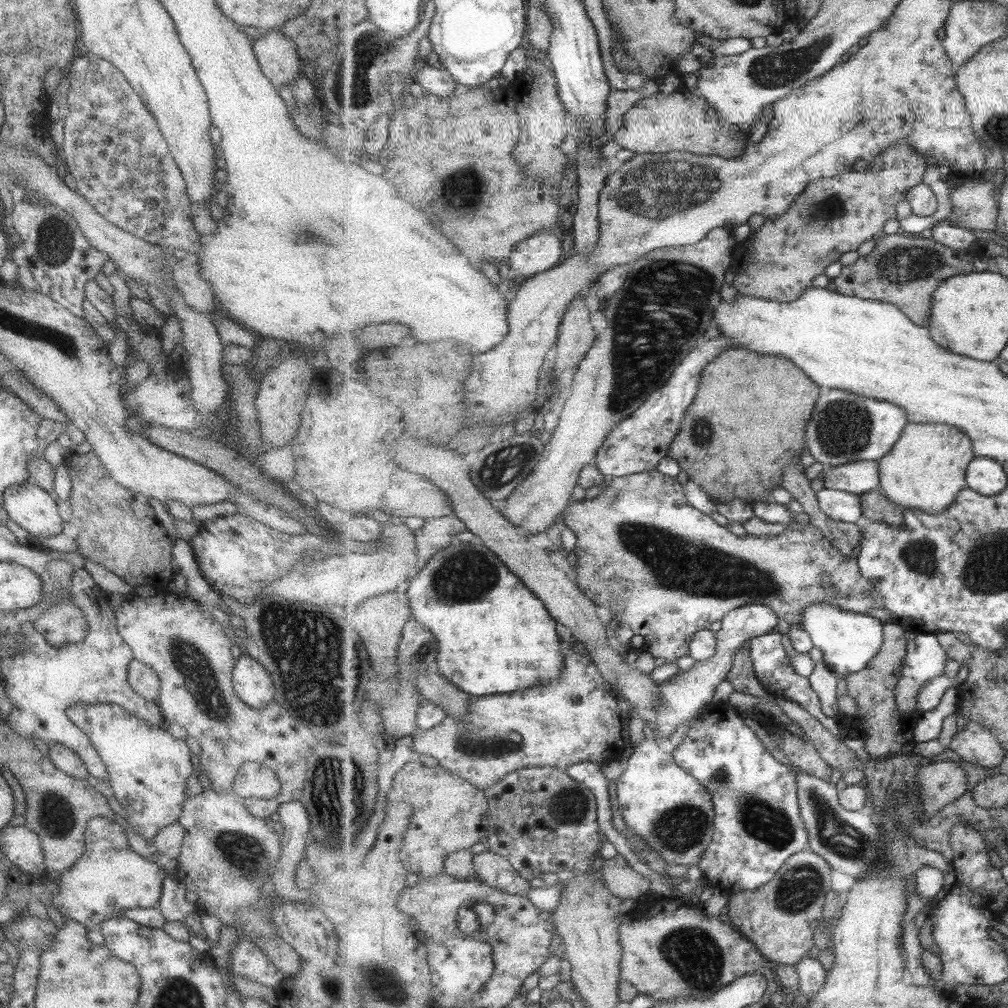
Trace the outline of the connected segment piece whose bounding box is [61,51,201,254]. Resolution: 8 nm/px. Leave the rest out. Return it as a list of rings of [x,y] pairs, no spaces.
[[[86,52],[81,57],[75,58],[74,62],[71,62],[66,71],[69,82],[69,90],[67,91],[67,114],[63,116],[63,144],[61,149],[65,155],[65,169],[70,173],[75,183],[76,192],[79,193],[103,218],[107,219],[107,222],[119,227],[121,230],[126,230],[129,234],[144,240],[156,244],[160,247],[167,247],[169,250],[179,248],[186,250],[187,253],[197,254],[199,251],[200,235],[194,229],[191,222],[190,206],[191,202],[186,195],[186,186],[181,176],[181,171],[177,168],[173,157],[170,155],[167,143],[163,138],[163,135],[157,128],[155,119],[151,116],[151,113],[143,106],[143,102],[135,91],[127,84],[127,80],[123,77],[123,74],[116,70],[115,66],[109,64],[107,60]]]

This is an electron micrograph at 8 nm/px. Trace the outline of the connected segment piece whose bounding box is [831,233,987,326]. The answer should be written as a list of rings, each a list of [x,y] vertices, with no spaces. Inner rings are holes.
[[[882,233],[871,253],[862,256],[853,265],[847,265],[841,276],[831,282],[835,285],[837,293],[889,302],[897,306],[913,322],[919,322],[919,326],[929,326],[933,294],[939,286],[949,278],[974,273],[973,260],[987,258],[986,254],[980,241],[965,250],[957,250],[937,242],[934,238],[924,241],[919,235]]]

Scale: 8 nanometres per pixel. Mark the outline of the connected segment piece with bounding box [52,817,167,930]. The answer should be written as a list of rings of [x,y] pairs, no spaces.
[[[93,817],[86,823],[85,850],[77,862],[73,862],[67,870],[59,872],[58,889],[53,895],[53,906],[58,909],[64,920],[71,919],[85,925],[87,930],[98,929],[103,920],[115,917],[130,908],[149,908],[157,905],[162,886],[167,881],[161,863],[151,862],[131,850],[123,835],[123,830],[107,818]]]

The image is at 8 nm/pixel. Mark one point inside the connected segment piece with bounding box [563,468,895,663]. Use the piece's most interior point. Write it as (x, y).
(667, 570)

